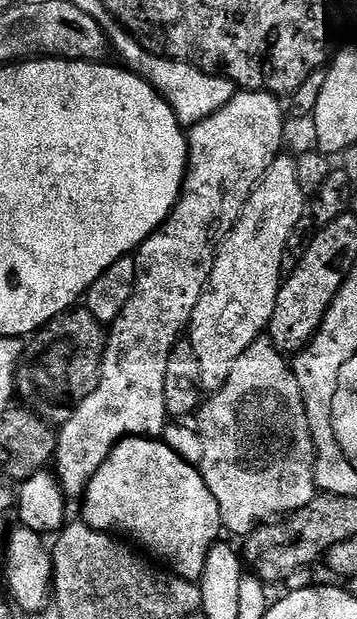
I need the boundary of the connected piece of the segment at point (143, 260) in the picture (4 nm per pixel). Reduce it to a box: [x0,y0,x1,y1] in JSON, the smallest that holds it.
[53,91,285,499]

